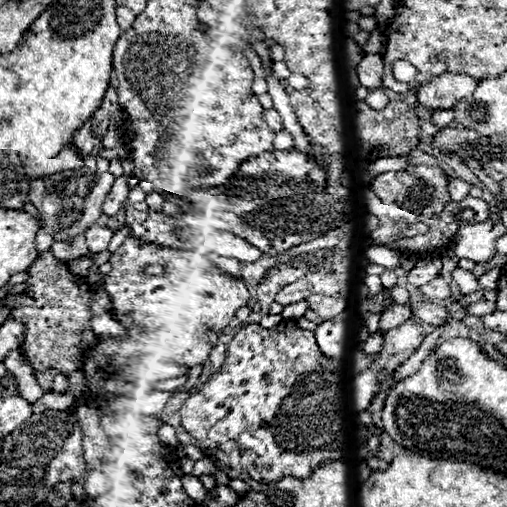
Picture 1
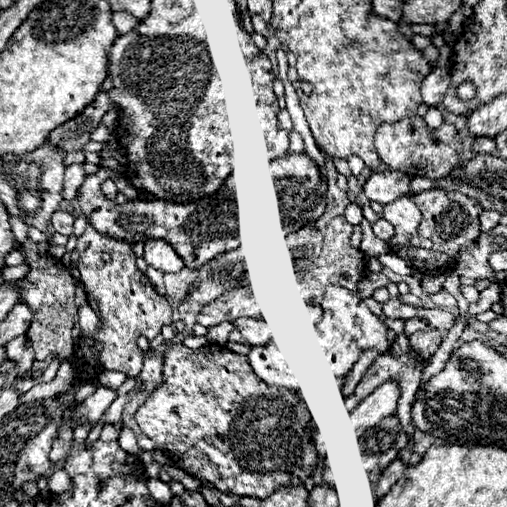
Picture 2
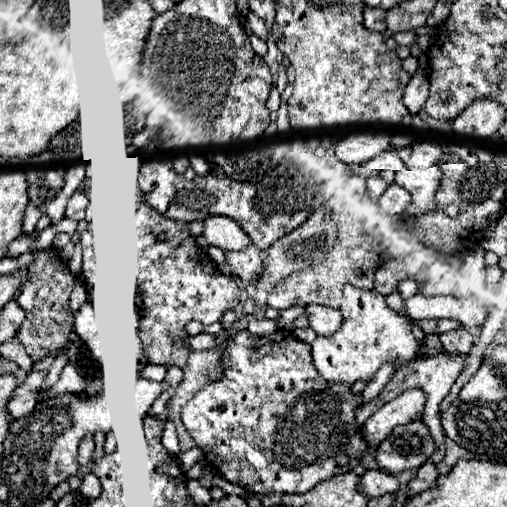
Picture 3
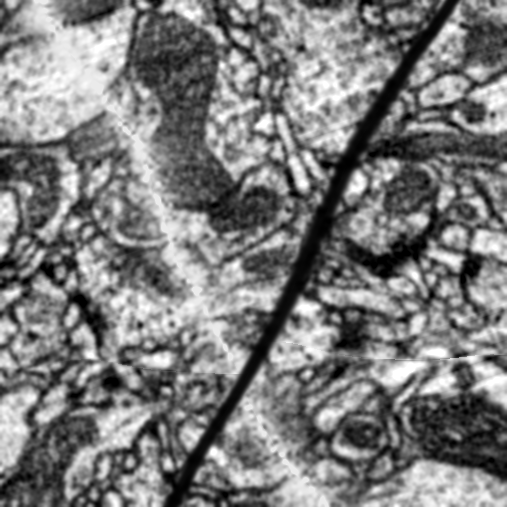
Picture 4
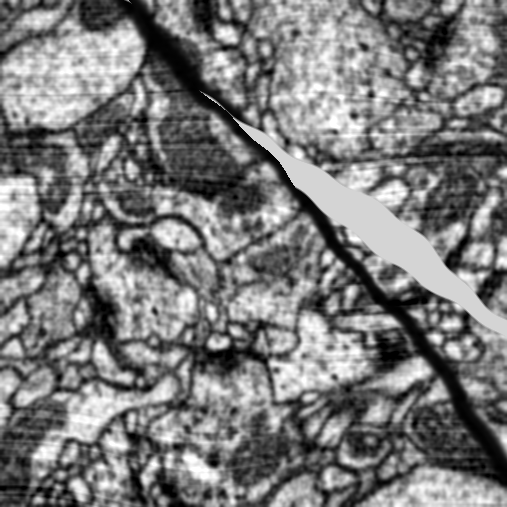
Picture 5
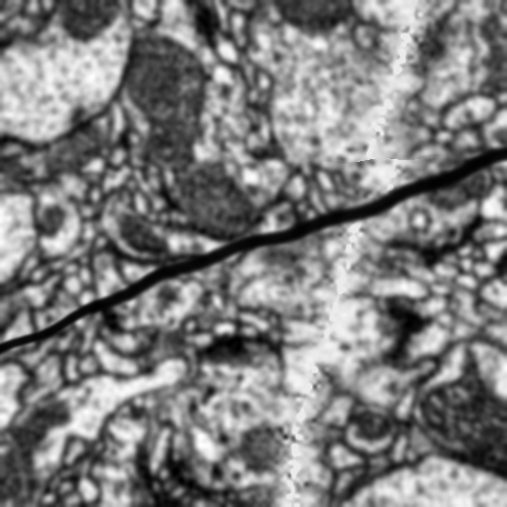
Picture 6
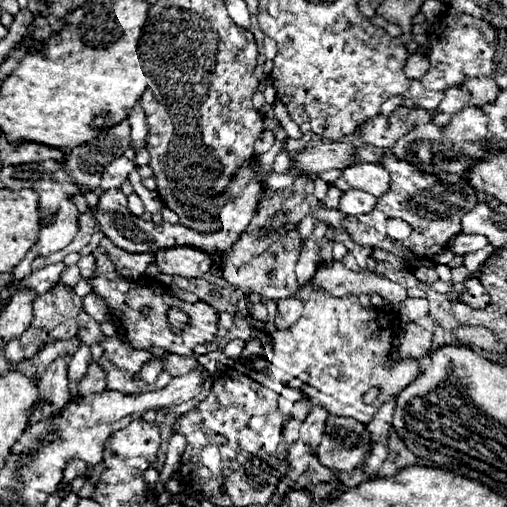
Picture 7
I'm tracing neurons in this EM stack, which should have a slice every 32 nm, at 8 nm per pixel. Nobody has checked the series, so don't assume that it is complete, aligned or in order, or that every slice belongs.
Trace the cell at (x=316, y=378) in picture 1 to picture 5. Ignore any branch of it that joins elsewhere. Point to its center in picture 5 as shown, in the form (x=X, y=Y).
(x=225, y=448)

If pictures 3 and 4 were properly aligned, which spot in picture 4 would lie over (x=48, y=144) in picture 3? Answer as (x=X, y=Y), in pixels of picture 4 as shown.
(x=72, y=136)

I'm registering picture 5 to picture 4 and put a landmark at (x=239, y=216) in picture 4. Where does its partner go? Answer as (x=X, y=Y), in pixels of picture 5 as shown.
(x=241, y=202)

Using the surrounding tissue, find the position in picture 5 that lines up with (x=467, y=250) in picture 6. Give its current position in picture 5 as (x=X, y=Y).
(x=433, y=304)

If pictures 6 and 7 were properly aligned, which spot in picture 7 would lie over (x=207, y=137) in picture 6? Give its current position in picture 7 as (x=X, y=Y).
(x=217, y=101)

